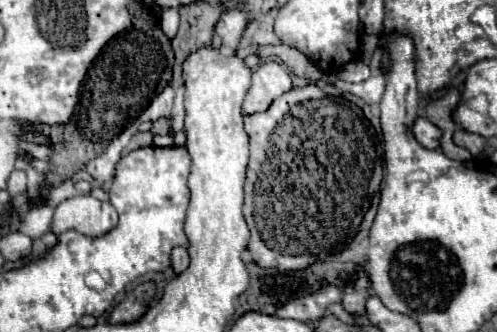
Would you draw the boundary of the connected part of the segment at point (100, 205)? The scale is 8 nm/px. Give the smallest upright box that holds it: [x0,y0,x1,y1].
[51,196,117,236]

